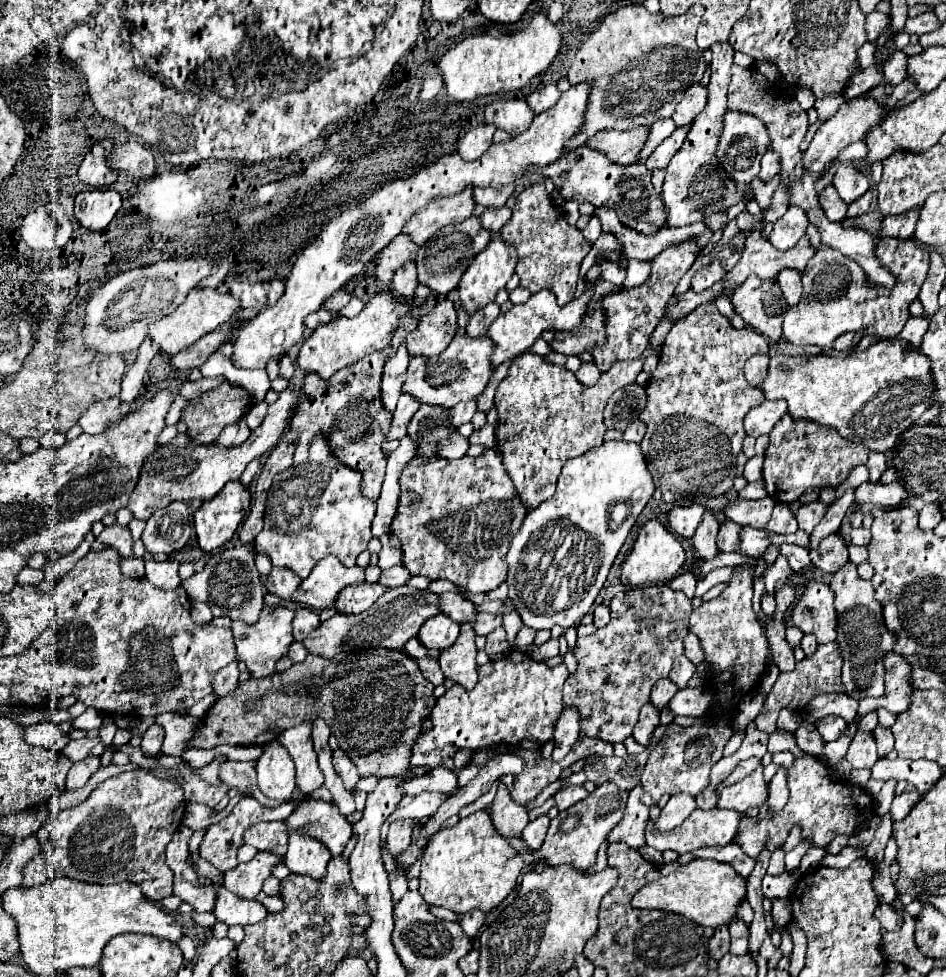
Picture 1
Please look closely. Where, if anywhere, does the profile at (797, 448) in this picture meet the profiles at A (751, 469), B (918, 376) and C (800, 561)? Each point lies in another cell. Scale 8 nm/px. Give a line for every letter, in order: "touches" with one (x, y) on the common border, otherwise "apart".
A: touches (762, 466)
B: touches (830, 427)
C: apart

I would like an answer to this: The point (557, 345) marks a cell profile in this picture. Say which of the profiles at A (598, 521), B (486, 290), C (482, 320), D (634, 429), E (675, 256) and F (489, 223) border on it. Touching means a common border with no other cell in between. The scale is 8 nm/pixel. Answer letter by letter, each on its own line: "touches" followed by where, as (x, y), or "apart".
A: apart
B: apart
C: apart
D: apart
E: touches (603, 325)
F: apart

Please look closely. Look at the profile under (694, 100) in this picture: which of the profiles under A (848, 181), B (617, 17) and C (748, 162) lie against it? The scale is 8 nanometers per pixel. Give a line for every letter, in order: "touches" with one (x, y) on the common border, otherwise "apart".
A: apart
B: touches (682, 97)
C: apart

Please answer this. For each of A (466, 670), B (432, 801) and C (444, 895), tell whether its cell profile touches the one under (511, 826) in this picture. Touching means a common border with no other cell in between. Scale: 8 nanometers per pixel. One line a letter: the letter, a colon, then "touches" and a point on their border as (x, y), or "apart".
A: apart
B: apart
C: touches (497, 830)

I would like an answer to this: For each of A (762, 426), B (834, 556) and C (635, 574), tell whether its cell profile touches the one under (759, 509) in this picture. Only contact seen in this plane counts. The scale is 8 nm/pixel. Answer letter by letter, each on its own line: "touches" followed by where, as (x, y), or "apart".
A: apart
B: apart
C: apart

